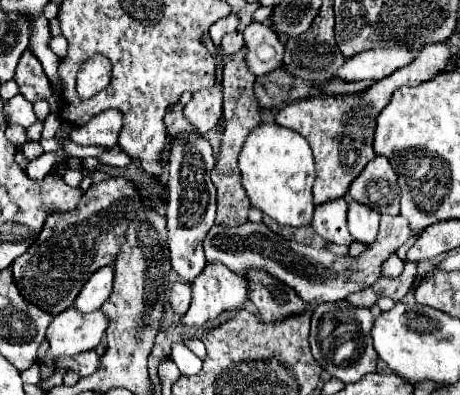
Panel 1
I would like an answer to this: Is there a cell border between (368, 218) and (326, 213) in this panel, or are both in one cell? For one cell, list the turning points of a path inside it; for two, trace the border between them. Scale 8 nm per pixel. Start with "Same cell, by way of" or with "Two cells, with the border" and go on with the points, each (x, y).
Two cells, with the border (348, 199), (349, 205), (347, 212), (347, 226), (350, 235), (352, 235), (352, 237), (355, 240)

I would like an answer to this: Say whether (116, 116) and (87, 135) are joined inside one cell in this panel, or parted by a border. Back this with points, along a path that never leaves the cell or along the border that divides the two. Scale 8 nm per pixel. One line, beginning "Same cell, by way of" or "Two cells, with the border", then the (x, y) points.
Same cell, by way of (92, 131)

